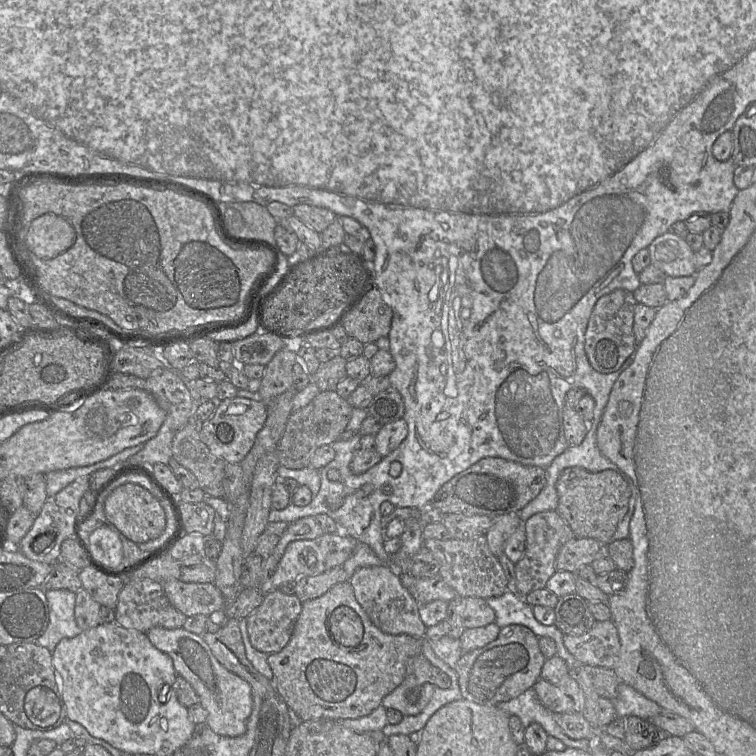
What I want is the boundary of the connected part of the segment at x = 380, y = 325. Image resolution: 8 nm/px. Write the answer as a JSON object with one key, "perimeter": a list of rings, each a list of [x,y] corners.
{"perimeter":[[[374,286],[347,316],[343,326],[350,338],[367,344],[389,335],[393,315],[392,307],[386,302],[380,287]]]}

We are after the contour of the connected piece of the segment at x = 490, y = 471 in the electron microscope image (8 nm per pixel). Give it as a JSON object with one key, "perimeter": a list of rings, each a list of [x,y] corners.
{"perimeter":[[[485,457],[442,485],[434,495],[429,506],[437,508],[444,515],[457,513],[498,517],[507,513],[519,513],[523,507],[540,493],[545,484],[546,471],[544,468],[523,465],[500,457]]]}

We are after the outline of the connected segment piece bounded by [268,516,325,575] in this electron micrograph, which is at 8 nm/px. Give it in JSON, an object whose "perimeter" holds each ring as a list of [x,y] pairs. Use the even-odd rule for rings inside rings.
{"perimeter":[[[315,516],[301,518],[289,524],[280,541],[268,559],[268,570],[272,575],[279,565],[288,545],[298,540],[313,540],[325,534]]]}

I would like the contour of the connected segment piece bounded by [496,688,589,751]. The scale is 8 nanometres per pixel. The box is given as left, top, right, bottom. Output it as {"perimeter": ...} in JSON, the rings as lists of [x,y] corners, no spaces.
{"perimeter":[[[533,688],[524,692],[525,694],[520,699],[510,701],[510,703],[500,703],[496,706],[510,716],[518,716],[525,728],[533,723],[538,723],[543,727],[548,736],[558,738],[568,748],[588,751],[589,740],[571,739],[568,737],[556,722],[554,713],[541,704]]]}

